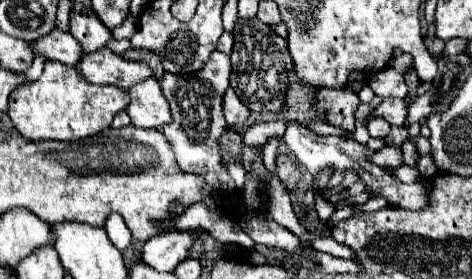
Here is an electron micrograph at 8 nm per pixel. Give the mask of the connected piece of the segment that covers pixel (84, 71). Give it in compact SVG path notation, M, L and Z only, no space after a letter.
M102 47L94 53L82 53L80 61L76 63L76 71L88 83L116 85L122 89L128 89L130 85L152 75L146 63L126 61L120 55L108 51L108 47Z

